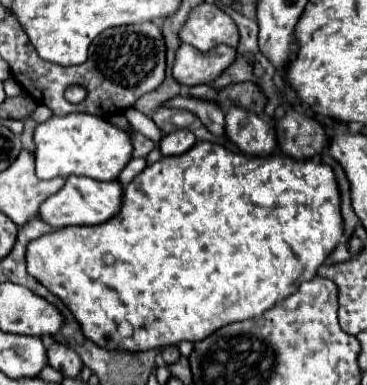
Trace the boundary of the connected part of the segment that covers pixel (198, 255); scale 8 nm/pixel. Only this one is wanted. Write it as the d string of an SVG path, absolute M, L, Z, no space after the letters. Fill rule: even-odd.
M200 141L192 149L188 149L186 153L182 153L178 157L162 157L160 161L148 165L130 185L126 185L124 197L122 197L122 193L124 191L122 191L122 185L118 179L100 183L100 181L90 181L90 177L68 177L64 187L58 193L50 195L40 205L40 213L38 213L56 231L30 241L28 251L26 251L28 273L32 277L36 277L38 281L42 281L42 285L46 285L54 295L58 295L70 307L70 311L82 325L82 331L88 339L92 339L94 343L98 343L106 349L148 351L148 349L164 347L164 345L178 345L180 341L196 343L228 323L260 317L272 305L276 305L278 301L292 295L302 281L310 281L318 273L318 267L336 249L338 241L344 235L344 219L340 213L340 189L338 189L334 169L330 165L318 163L314 159L298 161L298 159L286 157L280 151L266 155L266 157L254 157L254 155L234 153L220 143ZM120 321L128 321L134 327L134 333L130 337L122 337L118 333Z

